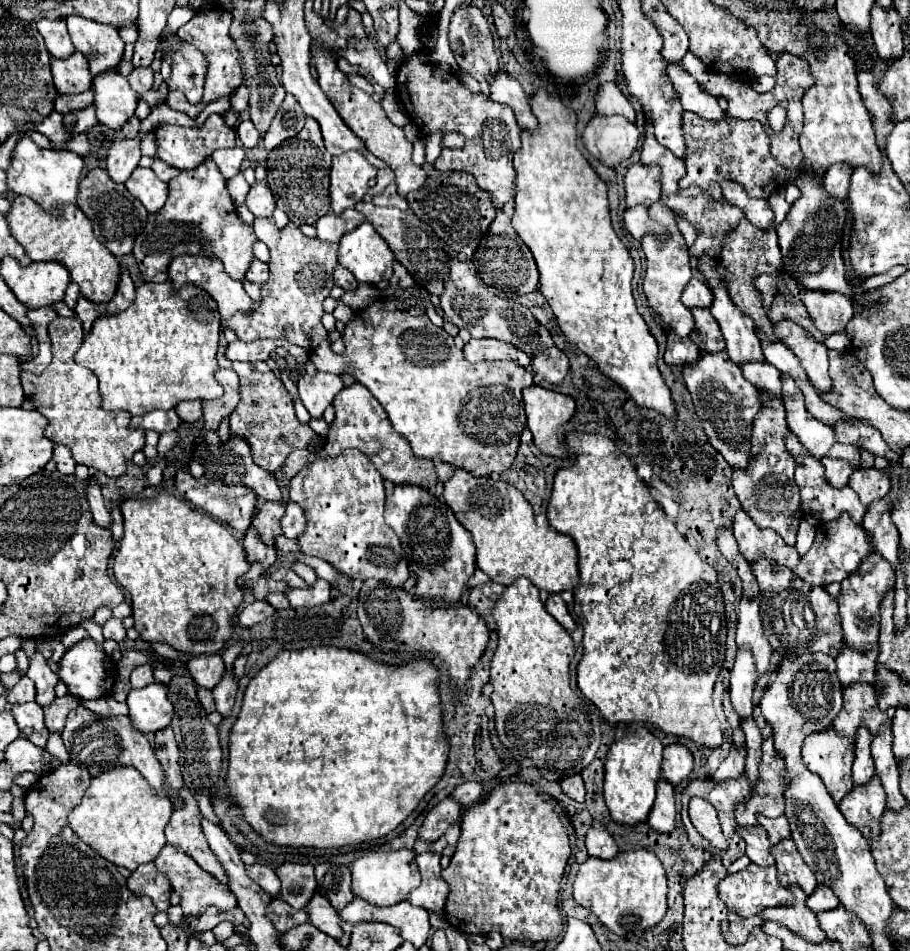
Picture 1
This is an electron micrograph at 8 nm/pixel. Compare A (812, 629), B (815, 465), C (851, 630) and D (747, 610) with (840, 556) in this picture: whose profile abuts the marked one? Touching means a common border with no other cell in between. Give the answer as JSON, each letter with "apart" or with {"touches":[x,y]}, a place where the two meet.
{"A":{"touches":[806,581]},"B":{"touches":[839,516]},"C":{"touches":[857,568]},"D":"apart"}

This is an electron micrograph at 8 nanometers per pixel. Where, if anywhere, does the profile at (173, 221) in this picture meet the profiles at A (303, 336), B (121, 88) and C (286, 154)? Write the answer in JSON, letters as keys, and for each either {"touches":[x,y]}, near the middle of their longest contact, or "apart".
{"A":{"touches":[254,233]},"B":"apart","C":"apart"}

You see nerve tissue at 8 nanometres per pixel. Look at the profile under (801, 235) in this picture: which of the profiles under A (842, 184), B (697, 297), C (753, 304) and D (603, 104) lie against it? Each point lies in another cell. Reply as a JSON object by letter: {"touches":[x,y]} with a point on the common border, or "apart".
{"A":{"touches":[830,193]},"B":"apart","C":{"touches":[779,247]},"D":"apart"}

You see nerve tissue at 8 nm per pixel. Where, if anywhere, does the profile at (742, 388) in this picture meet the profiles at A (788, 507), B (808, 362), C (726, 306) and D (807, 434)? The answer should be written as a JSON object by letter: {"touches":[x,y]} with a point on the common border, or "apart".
{"A":{"touches":[756,414]},"B":"apart","C":{"touches":[730,359]},"D":"apart"}

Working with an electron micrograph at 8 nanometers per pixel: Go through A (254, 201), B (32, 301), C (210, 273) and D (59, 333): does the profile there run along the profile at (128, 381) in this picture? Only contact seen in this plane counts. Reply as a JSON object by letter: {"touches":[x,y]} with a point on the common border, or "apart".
{"A":"apart","B":"apart","C":{"touches":[200,288]},"D":{"touches":[97,382]}}

